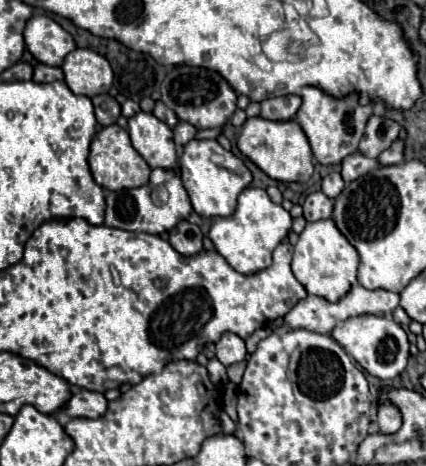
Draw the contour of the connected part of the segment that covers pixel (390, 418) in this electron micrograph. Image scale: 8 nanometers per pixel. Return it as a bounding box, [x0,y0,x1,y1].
[376,405,402,435]

